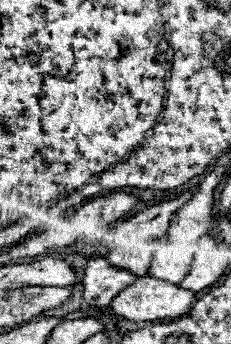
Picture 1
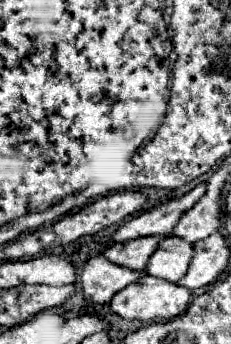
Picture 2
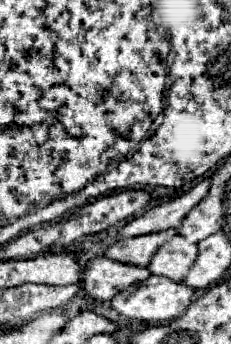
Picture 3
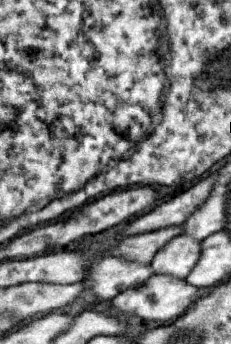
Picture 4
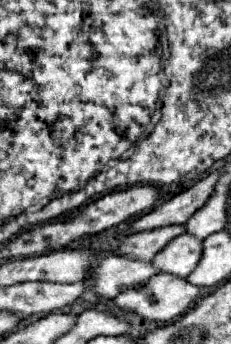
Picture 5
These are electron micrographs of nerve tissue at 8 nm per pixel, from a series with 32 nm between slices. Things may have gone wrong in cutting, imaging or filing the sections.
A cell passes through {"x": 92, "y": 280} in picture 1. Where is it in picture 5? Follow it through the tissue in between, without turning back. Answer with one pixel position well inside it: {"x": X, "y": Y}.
{"x": 118, "y": 274}

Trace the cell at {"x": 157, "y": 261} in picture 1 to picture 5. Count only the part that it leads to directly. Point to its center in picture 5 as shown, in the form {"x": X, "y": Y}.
{"x": 180, "y": 258}

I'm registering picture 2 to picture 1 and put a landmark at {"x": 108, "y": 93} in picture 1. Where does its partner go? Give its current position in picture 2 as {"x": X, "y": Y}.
{"x": 112, "y": 94}

